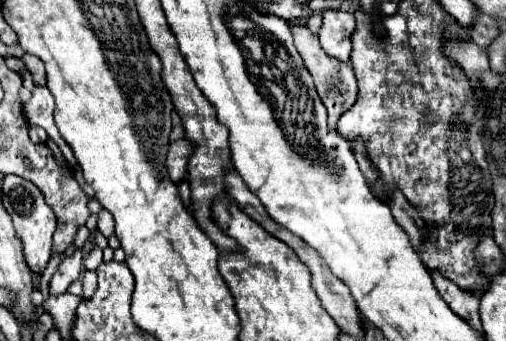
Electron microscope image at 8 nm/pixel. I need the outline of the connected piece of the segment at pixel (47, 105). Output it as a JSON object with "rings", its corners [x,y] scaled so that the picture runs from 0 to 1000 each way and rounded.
{"rings":[[[71,249],[63,264],[63,282],[59,293],[45,311],[45,326],[53,355],[61,367],[75,367],[91,378],[95,402],[111,419],[111,425],[123,443],[123,452],[132,472],[134,487],[150,487],[150,466],[146,466],[146,449],[142,437],[134,431],[134,419],[119,402],[115,390],[115,372],[107,367],[107,349],[103,349],[103,326],[107,326],[107,290],[103,290],[103,273],[95,267],[95,255],[79,255]]]}

